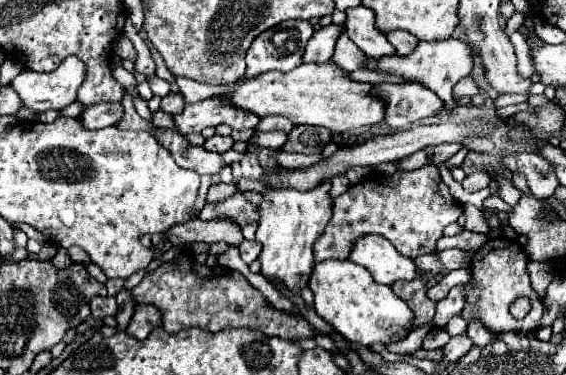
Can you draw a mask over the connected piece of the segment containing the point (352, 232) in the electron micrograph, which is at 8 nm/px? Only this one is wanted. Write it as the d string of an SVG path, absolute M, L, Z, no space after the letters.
M435 165L409 173L395 171L393 175L373 175L365 183L351 185L345 193L333 199L333 217L325 233L313 247L317 263L325 259L347 259L357 237L375 233L383 235L405 257L419 257L435 251L435 243L443 237L443 229L455 223L463 207L453 199L449 187L441 181Z

